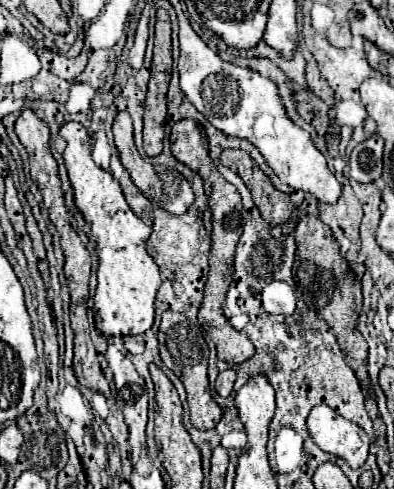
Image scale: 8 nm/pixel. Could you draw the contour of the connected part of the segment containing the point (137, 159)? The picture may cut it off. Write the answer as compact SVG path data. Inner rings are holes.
M118 112L116 118L114 118L114 124L112 124L112 134L114 134L114 144L116 144L116 150L118 150L118 156L120 156L120 162L122 166L126 168L126 172L130 174L132 182L136 184L136 188L158 208L162 210L168 210L170 214L184 214L188 210L188 204L192 204L192 188L188 184L188 180L176 172L176 170L166 170L162 168L162 178L160 178L160 172L158 168L154 168L148 160L144 160L136 146L134 146L134 136L132 136L132 118L128 112Z

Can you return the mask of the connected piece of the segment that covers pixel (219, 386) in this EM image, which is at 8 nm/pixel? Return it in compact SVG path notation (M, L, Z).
M224 370L224 372L220 372L218 378L216 378L216 392L218 392L222 398L228 398L230 392L232 392L234 380L236 380L236 372L234 372L234 370Z

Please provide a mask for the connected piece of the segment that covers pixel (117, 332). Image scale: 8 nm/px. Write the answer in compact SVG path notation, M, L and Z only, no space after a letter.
M66 122L60 128L66 140L64 164L74 188L74 204L92 228L98 252L98 286L94 294L96 330L104 336L136 336L146 332L154 322L154 298L162 284L160 272L152 256L146 252L146 238L152 228L144 224L124 200L120 184L110 172L104 172L92 162L90 136L80 122Z

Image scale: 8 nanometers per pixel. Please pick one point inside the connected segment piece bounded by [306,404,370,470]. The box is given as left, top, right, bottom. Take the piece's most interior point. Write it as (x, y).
(330, 432)

